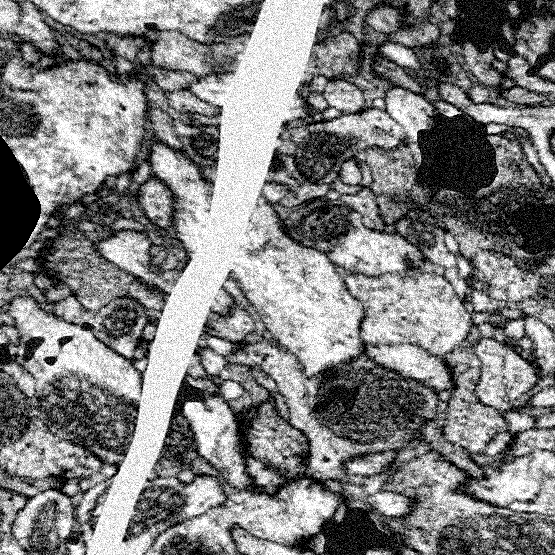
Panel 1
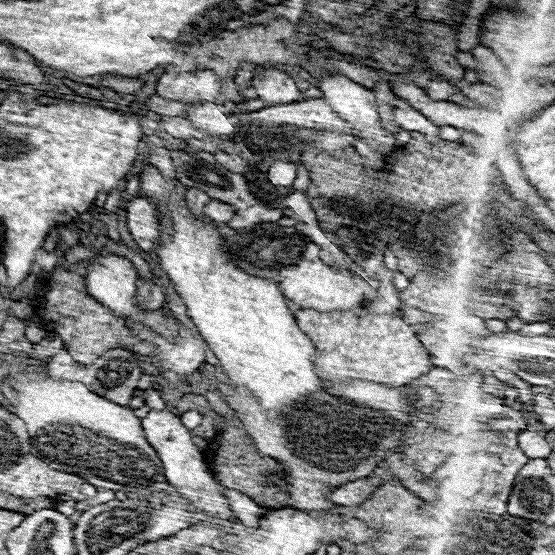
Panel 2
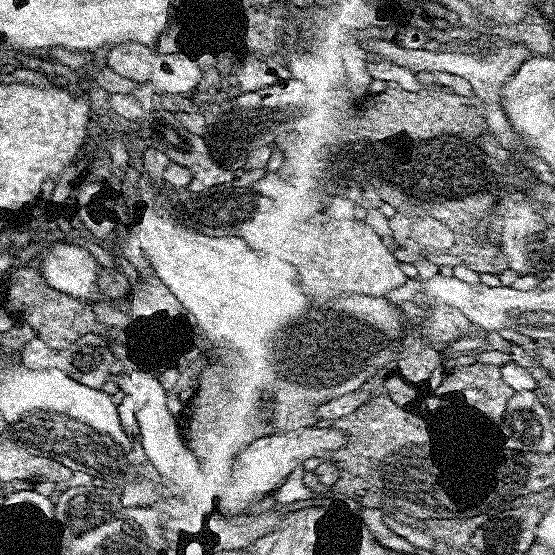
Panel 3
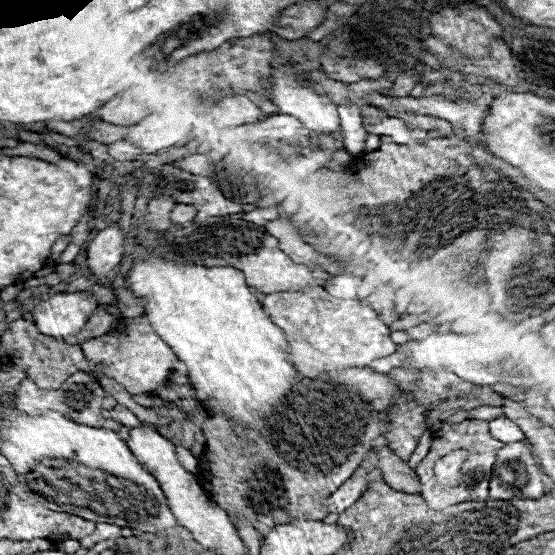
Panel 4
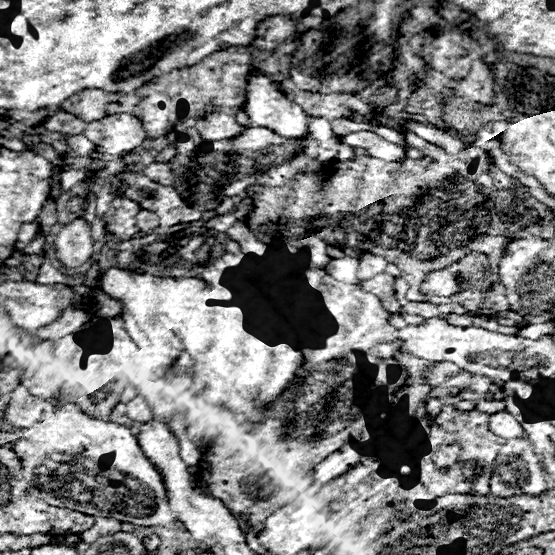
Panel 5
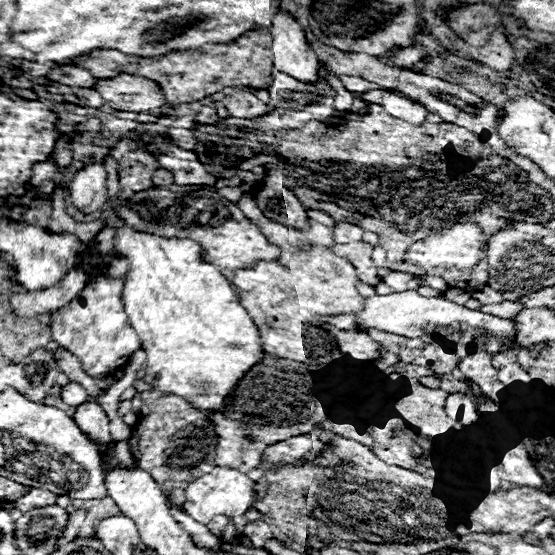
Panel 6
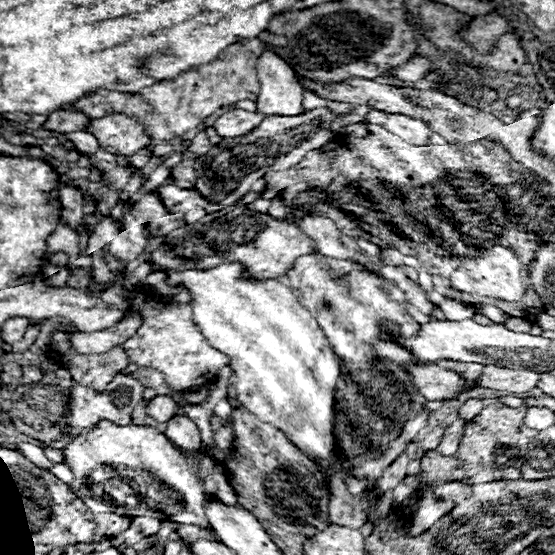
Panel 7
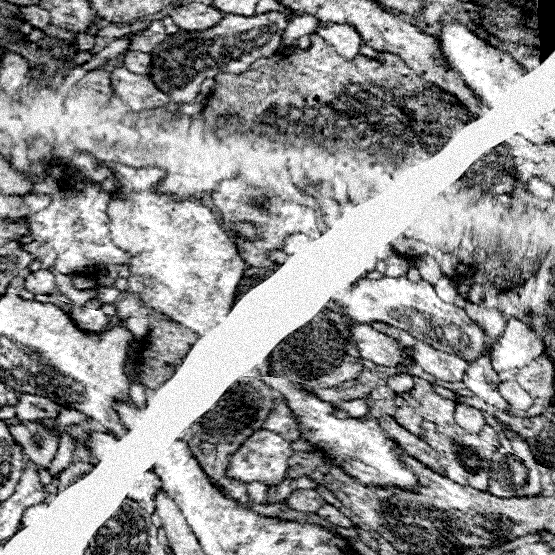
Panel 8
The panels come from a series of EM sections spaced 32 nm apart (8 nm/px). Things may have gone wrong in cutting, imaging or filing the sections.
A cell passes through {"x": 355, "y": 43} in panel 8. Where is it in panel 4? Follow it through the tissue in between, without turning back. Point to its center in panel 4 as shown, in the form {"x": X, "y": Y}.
{"x": 394, "y": 127}

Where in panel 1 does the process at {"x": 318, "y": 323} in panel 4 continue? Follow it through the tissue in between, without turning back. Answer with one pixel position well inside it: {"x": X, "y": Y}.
{"x": 426, "y": 311}

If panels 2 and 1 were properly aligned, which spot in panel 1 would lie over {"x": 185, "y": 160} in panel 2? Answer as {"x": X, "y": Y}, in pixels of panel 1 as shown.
{"x": 195, "y": 138}

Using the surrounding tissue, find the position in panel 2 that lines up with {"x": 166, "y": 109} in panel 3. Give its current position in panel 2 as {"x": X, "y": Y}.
{"x": 206, "y": 151}

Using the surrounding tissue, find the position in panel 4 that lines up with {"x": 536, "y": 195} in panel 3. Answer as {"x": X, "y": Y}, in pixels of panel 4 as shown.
{"x": 522, "y": 224}

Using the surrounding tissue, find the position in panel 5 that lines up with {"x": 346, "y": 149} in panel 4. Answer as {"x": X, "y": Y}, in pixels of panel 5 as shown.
{"x": 318, "y": 156}

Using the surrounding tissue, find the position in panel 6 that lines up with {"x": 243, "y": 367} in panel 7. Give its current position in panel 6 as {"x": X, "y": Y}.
{"x": 156, "y": 352}

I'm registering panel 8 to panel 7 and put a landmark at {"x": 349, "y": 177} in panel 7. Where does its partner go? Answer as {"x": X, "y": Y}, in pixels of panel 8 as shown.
{"x": 266, "y": 103}

